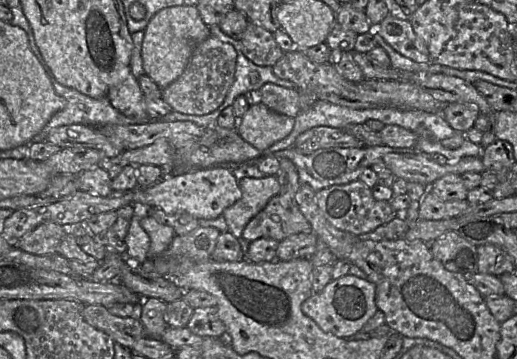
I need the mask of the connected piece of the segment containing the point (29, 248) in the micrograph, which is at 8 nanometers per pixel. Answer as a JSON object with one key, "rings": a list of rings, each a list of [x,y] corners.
{"rings":[[[44,221],[25,233],[19,239],[17,247],[35,255],[56,254],[67,230],[67,228],[55,222]]]}

